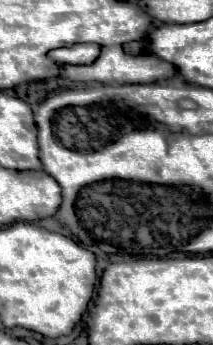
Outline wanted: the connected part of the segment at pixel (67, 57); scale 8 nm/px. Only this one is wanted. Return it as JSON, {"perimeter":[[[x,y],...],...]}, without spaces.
{"perimeter":[[[73,44],[49,52],[49,58],[53,58],[57,64],[91,64],[97,56],[99,56],[97,44]]]}

